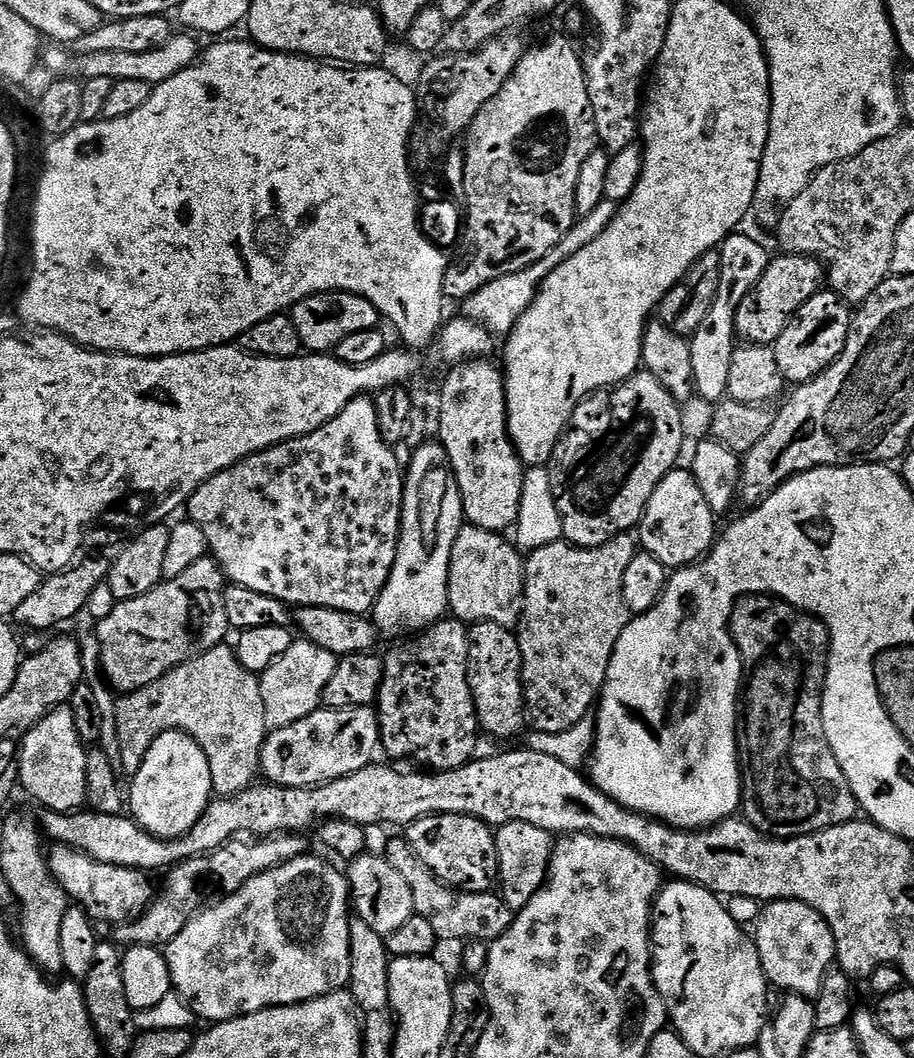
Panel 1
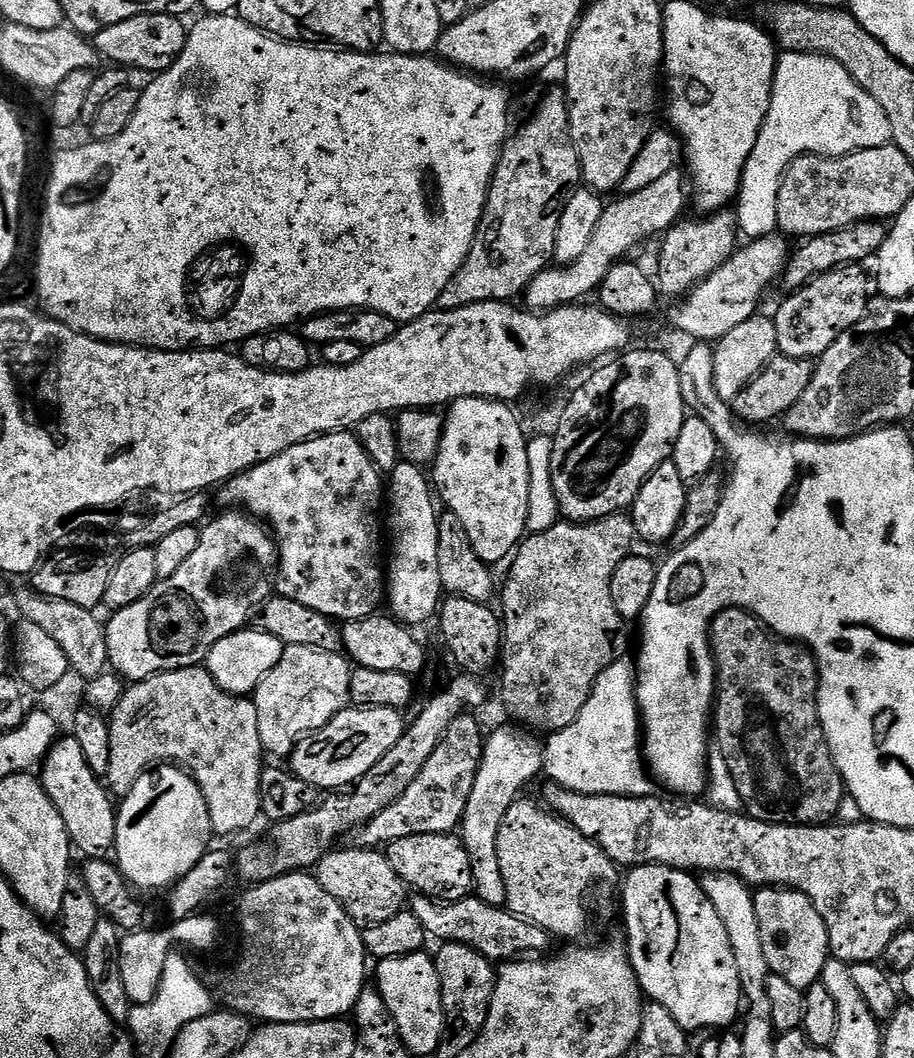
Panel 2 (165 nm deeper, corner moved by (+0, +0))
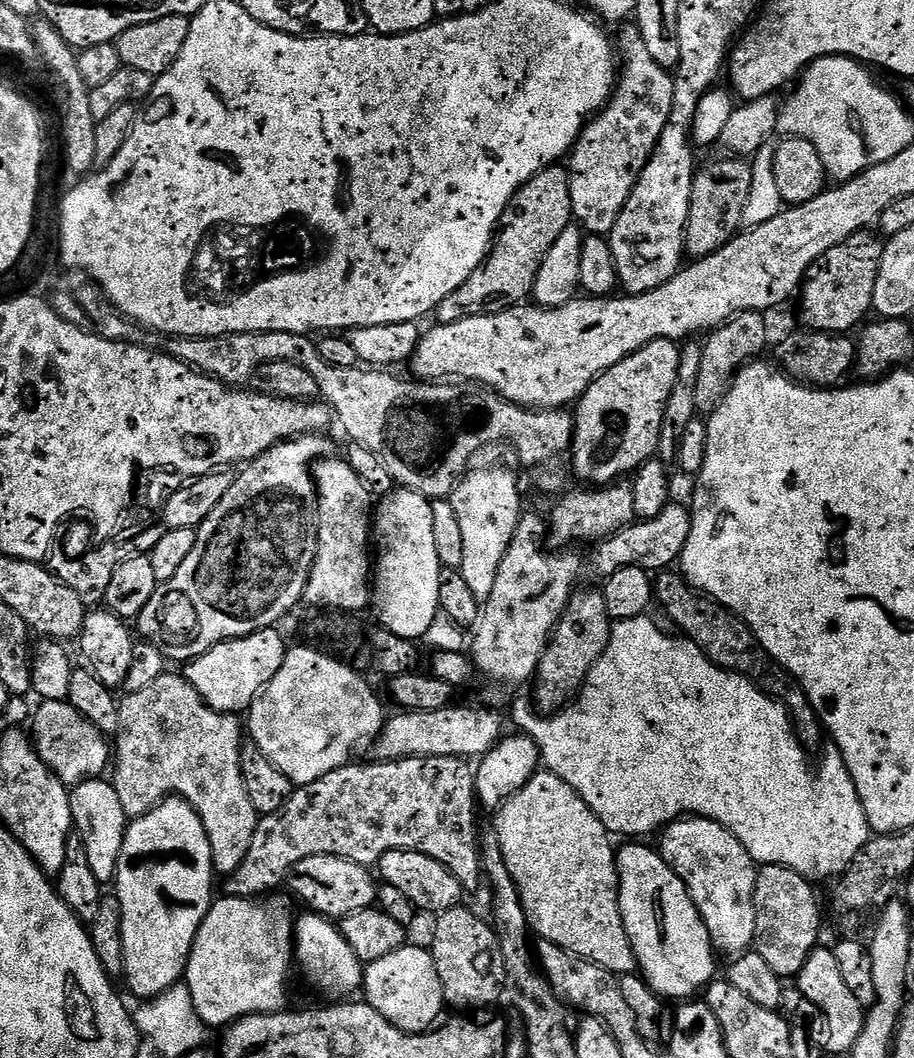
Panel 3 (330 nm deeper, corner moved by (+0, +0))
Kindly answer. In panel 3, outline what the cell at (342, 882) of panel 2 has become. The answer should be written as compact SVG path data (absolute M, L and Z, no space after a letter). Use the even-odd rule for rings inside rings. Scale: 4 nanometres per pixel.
M314 854L314 858L302 858L298 866L288 872L286 888L289 888L305 905L305 909L326 916L333 922L358 910L373 907L378 900L378 880L372 876L367 867L358 862L350 862L346 858L338 858L330 854Z

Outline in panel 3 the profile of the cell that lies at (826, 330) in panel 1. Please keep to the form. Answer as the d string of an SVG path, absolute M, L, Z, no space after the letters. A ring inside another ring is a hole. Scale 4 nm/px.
M875 231L855 232L850 234L850 238L846 238L846 242L830 246L830 250L822 254L822 258L818 258L804 271L804 283L798 301L800 300L800 308L804 311L804 320L808 323L805 325L809 329L848 334L852 332L851 328L859 329L869 319L873 311L874 286L878 282L878 270L882 266L884 245L885 241Z

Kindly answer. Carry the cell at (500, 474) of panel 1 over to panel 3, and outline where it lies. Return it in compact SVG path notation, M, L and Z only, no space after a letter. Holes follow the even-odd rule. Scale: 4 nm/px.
M476 468L456 485L450 497L454 514L458 514L458 527L462 530L462 578L470 585L477 600L490 598L494 582L498 579L498 566L506 558L506 550L514 538L522 509L520 509L520 484L508 468Z

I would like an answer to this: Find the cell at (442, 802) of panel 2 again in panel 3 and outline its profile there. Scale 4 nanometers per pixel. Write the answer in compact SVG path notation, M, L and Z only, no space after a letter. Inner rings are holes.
M411 756L408 760L371 763L353 762L318 778L318 782L299 785L286 806L274 810L274 814L259 817L254 838L250 838L250 850L246 850L242 866L225 879L228 881L223 891L230 896L264 898L287 881L288 872L298 866L302 858L330 854L365 866L376 866L382 854L390 850L414 850L442 862L442 866L446 866L446 870L450 870L466 890L482 884L473 765L458 756Z

